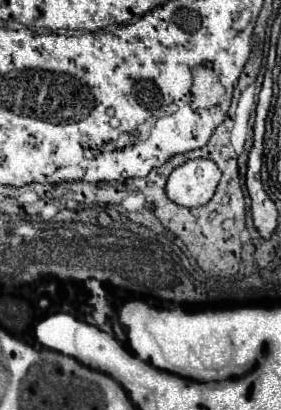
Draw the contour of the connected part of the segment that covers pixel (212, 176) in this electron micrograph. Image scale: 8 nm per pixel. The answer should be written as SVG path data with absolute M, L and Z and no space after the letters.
M193 159L169 175L165 191L181 207L201 207L211 201L219 179L221 171L211 159Z

